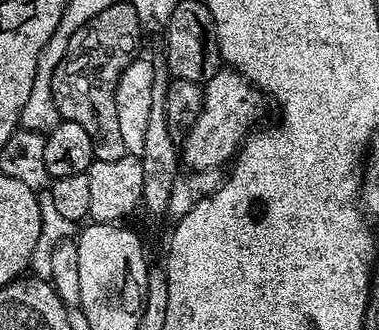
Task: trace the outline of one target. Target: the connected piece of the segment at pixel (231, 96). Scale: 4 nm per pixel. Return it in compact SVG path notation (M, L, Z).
M221 68L218 69L214 76L206 79L203 88L203 104L199 110L197 120L191 125L190 129L184 135L181 142L181 158L187 165L191 166L192 171L216 169L218 165L223 163L227 158L232 159L238 151L243 138L255 124L255 116L257 114L257 104L255 102L256 89L246 82L246 79L234 69Z

